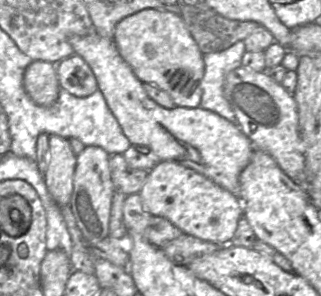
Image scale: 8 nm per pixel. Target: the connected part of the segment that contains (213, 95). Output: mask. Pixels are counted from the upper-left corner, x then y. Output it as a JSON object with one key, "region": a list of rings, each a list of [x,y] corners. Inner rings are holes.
{"region":[[[240,40],[223,51],[203,55],[205,71],[200,107],[215,112],[231,122],[236,122],[236,116],[224,96],[224,83],[227,74],[241,66],[245,52],[245,42]]]}

